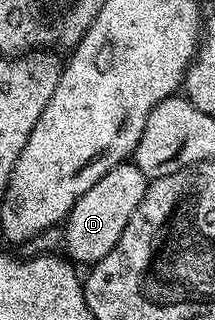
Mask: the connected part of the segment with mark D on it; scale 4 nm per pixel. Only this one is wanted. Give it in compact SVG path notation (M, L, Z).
M131 160L121 162L111 168L107 176L95 180L95 184L91 184L91 188L87 188L83 196L79 196L63 223L67 250L69 246L68 257L77 264L92 264L103 260L103 256L107 256L107 252L111 252L111 248L119 244L119 236L123 236L123 228L127 228L127 220L131 220L149 184L150 179L143 172L139 172L139 168Z

